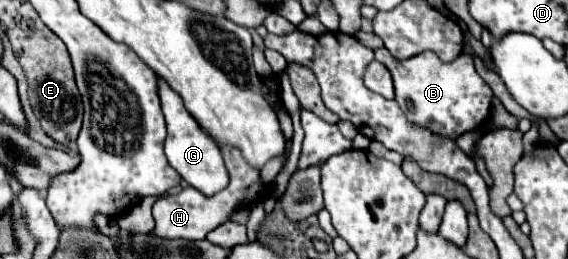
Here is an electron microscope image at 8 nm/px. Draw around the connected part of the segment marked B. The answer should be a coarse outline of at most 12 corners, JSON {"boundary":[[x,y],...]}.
{"boundary":[[474,58],[396,60],[396,102],[410,122],[456,138],[490,116]]}

